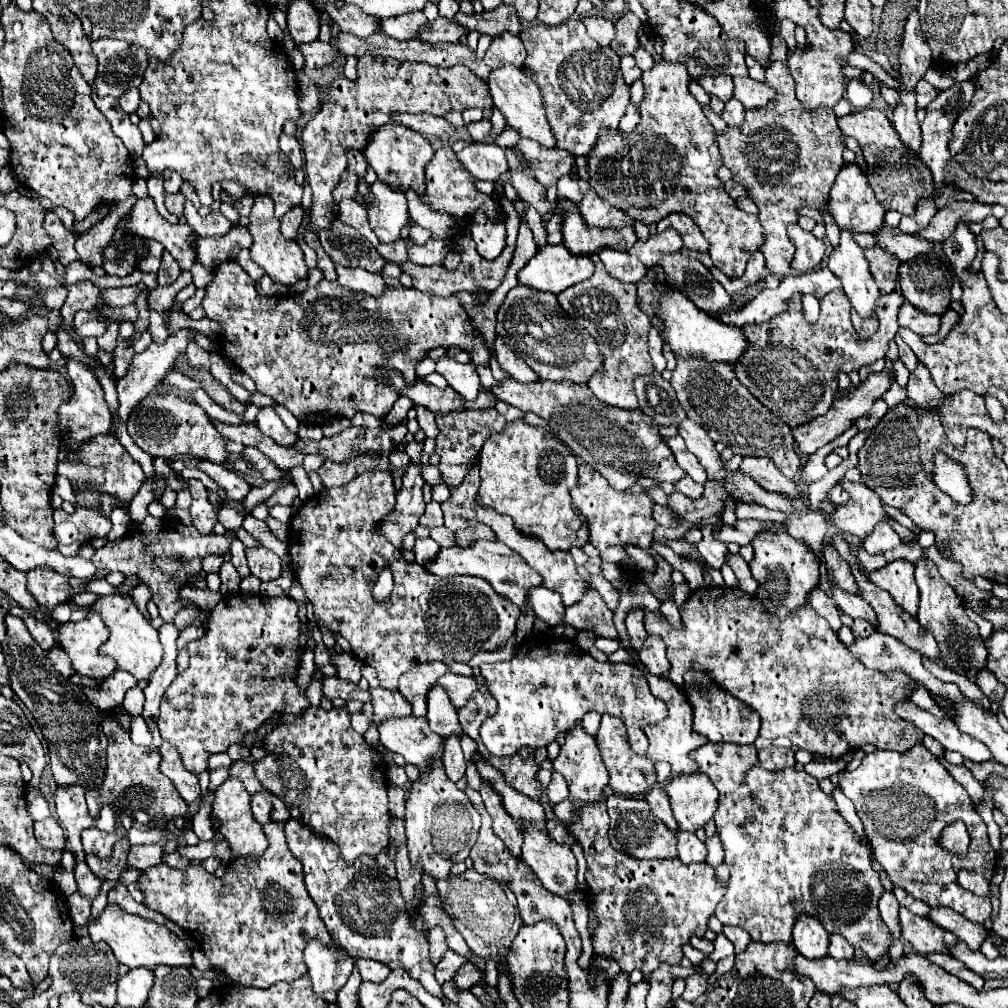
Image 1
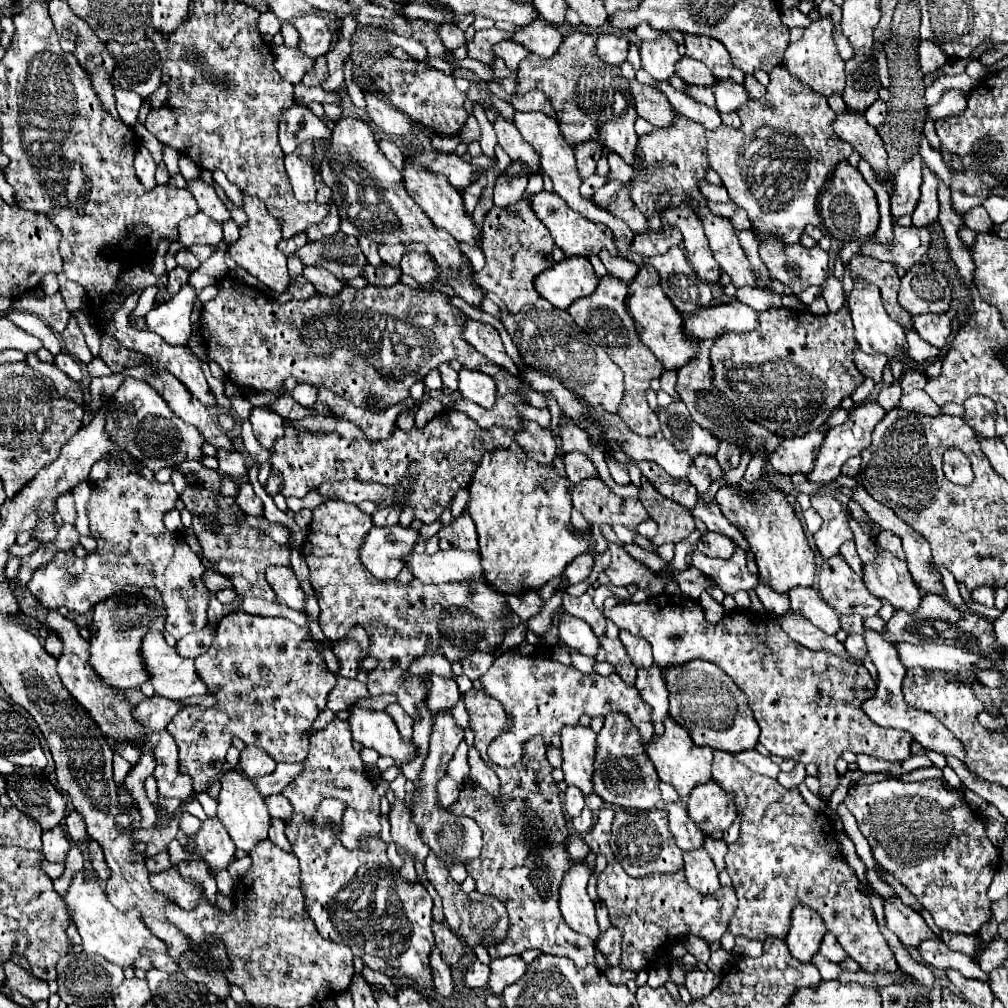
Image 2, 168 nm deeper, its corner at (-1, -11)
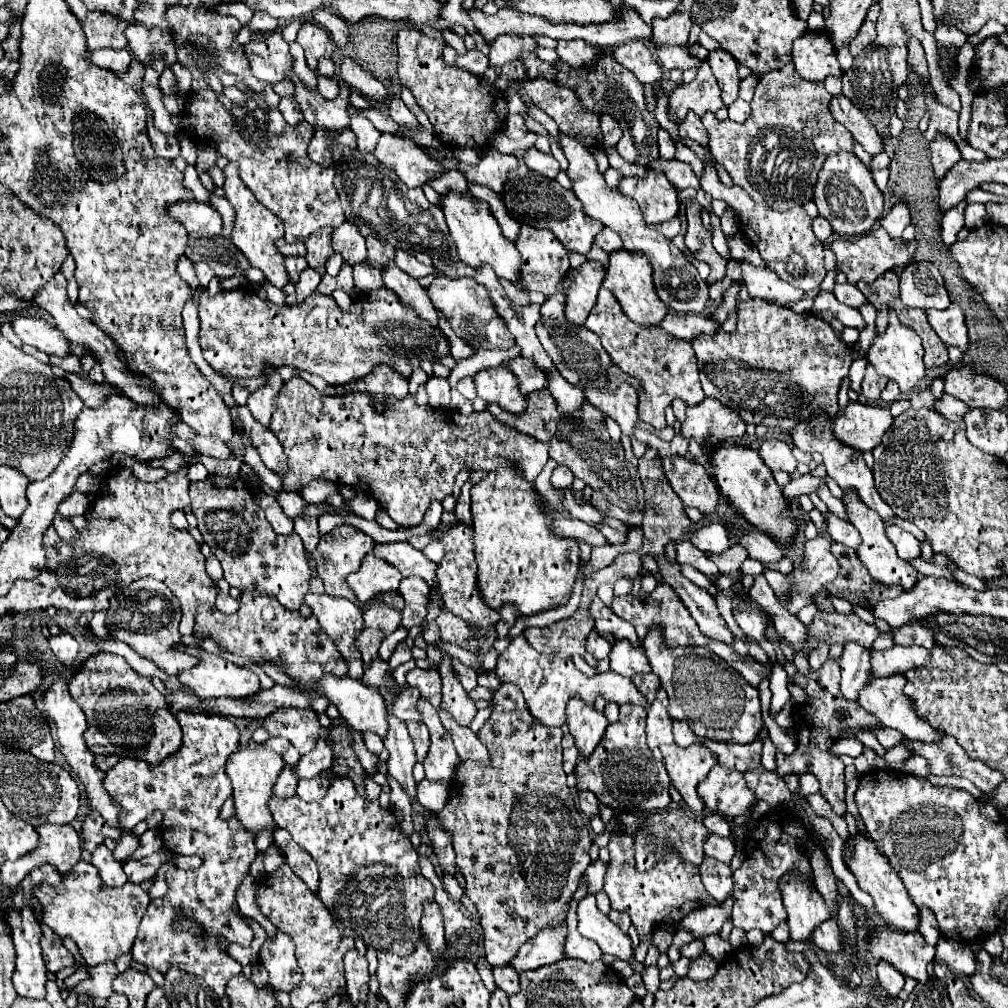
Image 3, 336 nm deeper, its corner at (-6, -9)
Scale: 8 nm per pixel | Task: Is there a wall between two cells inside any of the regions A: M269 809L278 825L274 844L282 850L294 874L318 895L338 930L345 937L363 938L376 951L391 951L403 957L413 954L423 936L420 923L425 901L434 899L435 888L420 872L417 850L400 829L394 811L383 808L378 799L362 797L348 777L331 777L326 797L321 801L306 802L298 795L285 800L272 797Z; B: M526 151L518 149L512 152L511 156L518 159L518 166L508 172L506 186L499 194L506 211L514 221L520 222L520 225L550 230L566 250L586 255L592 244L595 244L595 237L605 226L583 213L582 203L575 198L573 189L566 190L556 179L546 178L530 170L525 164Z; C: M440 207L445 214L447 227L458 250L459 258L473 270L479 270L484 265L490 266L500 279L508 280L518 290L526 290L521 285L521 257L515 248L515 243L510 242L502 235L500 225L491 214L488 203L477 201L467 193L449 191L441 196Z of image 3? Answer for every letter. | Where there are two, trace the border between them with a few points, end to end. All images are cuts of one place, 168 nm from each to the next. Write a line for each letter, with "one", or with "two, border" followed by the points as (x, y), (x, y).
A: two, border (278, 829), (284, 829), (315, 861), (318, 870), (317, 894)
B: one
C: one

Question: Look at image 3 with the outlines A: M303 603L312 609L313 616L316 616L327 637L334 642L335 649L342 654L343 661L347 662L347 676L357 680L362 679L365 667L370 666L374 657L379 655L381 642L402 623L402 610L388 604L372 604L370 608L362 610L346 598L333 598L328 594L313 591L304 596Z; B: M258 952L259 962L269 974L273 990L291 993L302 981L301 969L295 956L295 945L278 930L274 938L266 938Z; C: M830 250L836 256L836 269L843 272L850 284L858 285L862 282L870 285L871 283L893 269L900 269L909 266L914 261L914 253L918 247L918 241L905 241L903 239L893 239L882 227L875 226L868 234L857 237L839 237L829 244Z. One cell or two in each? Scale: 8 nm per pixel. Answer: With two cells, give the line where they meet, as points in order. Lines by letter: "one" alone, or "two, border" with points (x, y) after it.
A: two, border (363, 610), (362, 629), (354, 639), (354, 643), (365, 666)
B: one
C: one

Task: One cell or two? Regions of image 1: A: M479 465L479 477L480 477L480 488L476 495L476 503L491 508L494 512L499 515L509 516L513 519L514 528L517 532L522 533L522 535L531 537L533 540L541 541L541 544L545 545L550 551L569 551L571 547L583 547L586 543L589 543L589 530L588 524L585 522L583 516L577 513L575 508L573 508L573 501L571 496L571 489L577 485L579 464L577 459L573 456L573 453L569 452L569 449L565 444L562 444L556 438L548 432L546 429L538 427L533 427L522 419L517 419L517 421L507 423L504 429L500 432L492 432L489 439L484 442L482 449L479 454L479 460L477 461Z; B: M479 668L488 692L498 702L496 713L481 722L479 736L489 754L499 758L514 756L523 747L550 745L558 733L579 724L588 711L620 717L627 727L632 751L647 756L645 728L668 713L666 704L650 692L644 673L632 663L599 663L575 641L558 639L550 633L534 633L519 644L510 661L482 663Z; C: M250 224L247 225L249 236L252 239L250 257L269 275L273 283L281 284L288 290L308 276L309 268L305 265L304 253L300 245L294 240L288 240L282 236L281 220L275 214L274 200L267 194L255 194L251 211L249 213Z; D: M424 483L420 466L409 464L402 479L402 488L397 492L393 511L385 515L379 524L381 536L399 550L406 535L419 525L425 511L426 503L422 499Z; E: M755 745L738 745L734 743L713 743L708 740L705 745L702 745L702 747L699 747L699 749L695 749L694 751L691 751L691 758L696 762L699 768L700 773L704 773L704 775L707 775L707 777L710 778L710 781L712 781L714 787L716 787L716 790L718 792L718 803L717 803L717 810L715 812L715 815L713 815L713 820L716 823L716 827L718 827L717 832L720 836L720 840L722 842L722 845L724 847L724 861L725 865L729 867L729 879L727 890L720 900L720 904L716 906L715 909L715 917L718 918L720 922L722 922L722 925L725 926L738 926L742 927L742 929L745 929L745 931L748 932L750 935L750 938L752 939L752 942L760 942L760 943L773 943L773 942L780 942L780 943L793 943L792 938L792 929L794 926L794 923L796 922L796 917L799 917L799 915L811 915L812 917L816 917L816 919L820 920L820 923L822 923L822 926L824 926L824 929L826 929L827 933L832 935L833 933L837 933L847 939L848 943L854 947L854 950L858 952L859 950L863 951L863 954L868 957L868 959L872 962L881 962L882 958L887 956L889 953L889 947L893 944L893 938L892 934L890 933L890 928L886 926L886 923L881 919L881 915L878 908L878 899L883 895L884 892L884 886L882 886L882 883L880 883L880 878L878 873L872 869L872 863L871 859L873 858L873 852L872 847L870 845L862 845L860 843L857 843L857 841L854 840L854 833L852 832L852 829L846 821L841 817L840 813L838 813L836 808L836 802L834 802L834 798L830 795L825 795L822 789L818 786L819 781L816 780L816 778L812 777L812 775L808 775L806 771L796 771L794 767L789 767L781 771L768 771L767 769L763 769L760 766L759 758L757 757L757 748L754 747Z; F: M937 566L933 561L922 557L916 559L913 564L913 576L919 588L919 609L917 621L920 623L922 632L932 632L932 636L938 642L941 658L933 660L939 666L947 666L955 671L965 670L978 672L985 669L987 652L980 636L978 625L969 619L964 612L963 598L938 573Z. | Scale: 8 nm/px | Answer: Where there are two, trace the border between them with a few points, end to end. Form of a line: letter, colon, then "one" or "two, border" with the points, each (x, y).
A: one
B: one
C: one
D: one
E: one
F: one

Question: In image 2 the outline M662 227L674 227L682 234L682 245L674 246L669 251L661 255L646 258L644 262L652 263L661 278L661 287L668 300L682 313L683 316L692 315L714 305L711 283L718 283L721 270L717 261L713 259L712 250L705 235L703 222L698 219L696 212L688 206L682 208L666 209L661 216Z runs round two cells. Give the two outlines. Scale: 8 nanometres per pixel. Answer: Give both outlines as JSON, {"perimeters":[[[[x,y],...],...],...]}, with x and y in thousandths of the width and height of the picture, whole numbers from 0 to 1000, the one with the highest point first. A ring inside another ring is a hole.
{"perimeters":[[[[683,204],[661,207],[656,214],[657,225],[669,225],[677,232],[677,247],[690,272],[699,281],[712,281],[715,268],[707,257],[706,248],[699,233],[697,220]]],[[[676,244],[641,256],[639,260],[646,260],[650,265],[660,293],[678,313],[687,313],[710,301],[705,290],[706,282],[699,281],[689,271]]]]}

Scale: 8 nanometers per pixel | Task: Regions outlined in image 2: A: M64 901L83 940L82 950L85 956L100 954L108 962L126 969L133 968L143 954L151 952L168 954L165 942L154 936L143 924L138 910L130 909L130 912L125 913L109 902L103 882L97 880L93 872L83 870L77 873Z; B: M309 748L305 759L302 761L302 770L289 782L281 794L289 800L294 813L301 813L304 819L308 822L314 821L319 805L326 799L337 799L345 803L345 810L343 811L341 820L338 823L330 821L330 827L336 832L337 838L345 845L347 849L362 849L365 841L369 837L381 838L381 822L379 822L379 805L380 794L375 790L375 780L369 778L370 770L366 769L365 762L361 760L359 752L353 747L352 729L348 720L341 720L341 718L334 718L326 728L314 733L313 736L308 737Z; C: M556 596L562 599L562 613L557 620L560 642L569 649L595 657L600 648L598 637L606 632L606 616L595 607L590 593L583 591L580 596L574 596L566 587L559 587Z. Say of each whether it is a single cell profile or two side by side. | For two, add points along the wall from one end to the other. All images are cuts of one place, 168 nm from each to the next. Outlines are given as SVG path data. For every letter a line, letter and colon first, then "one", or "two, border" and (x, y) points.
A: one
B: one
C: two, border (562, 611), (564, 610), (576, 617), (580, 617), (598, 636)

